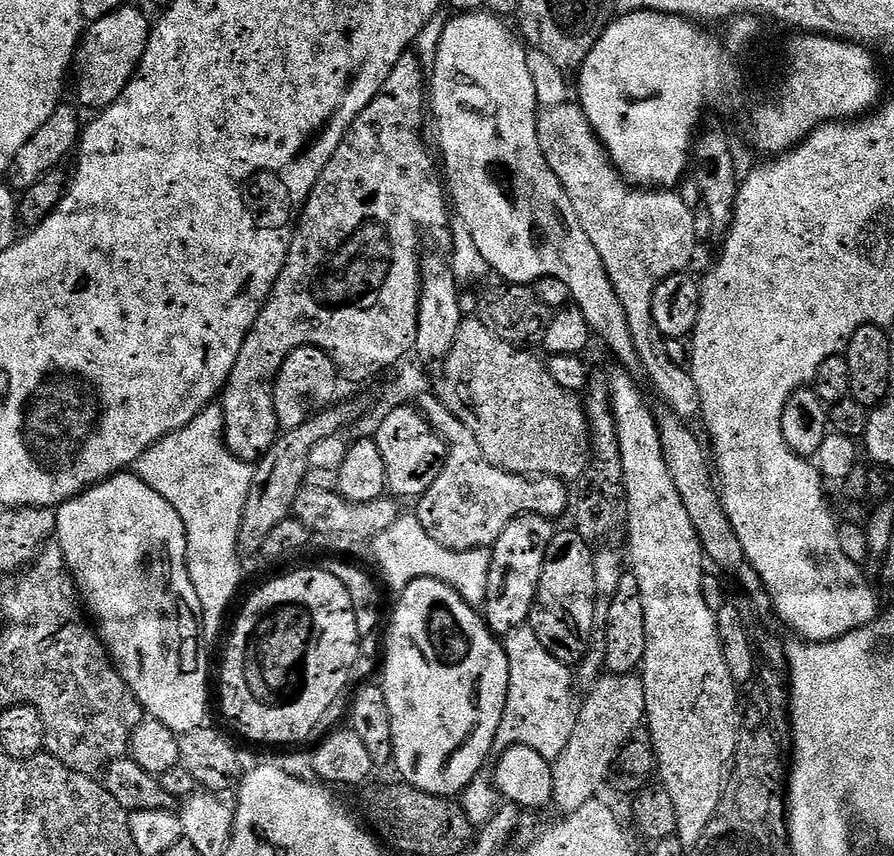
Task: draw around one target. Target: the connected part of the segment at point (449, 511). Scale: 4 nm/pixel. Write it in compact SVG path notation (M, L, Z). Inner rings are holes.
M435 391L425 393L418 401L418 408L424 413L431 431L448 446L448 456L438 478L434 478L434 486L419 497L417 504L420 505L414 508L422 530L426 530L434 542L455 552L491 549L515 516L531 514L557 518L567 513L570 488L560 477L519 476L493 466L480 453L478 438L470 434L468 427L443 404Z

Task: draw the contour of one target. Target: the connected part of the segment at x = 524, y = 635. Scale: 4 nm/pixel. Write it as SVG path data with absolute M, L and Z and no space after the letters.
M530 626L513 628L503 637L502 643L510 666L510 682L506 710L495 734L493 751L499 754L521 744L530 746L530 750L538 750L542 758L554 762L562 750L566 750L566 742L570 742L570 734L574 734L576 725L578 696L576 700L573 669L554 658L554 654L538 642L538 634L534 634Z

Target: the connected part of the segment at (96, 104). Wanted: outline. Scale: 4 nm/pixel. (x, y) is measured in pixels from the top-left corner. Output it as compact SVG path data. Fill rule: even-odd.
M131 6L114 10L85 27L74 57L76 92L80 95L81 109L106 109L119 98L122 90L126 90L144 57L149 31L150 20L144 17L143 10Z

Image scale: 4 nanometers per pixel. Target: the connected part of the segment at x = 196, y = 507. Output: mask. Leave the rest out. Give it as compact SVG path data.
M213 402L197 416L189 422L185 428L178 429L176 432L170 433L168 436L162 437L155 444L149 446L146 451L134 463L134 471L138 478L142 478L142 482L146 482L146 486L150 486L150 490L158 490L158 494L162 494L162 498L166 498L166 502L170 502L170 506L174 506L174 510L178 510L178 518L182 518L182 526L186 526L186 554L188 555L188 573L190 574L190 582L194 582L194 590L198 594L198 602L200 603L198 612L202 617L202 636L205 641L216 640L220 636L220 623L224 620L224 611L228 608L228 603L236 596L236 591L240 588L240 559L242 553L240 551L240 527L242 526L242 514L246 510L246 498L250 494L250 482L252 481L253 465L247 460L239 460L224 442L224 410L219 403Z

